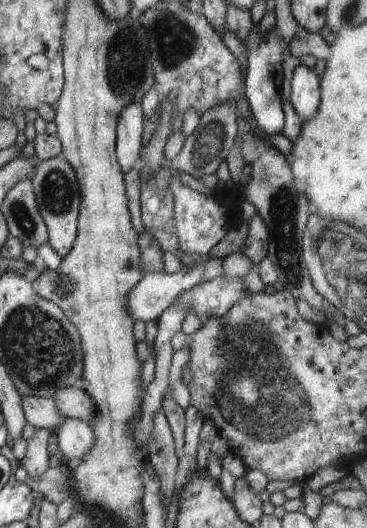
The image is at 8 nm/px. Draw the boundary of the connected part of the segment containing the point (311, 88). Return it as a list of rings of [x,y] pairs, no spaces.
[[[303,64],[297,65],[293,71],[290,102],[303,122],[313,115],[313,107],[319,103],[319,78]]]

